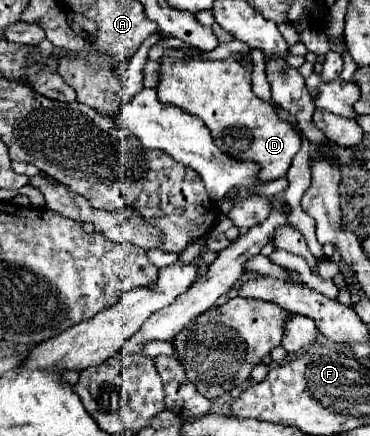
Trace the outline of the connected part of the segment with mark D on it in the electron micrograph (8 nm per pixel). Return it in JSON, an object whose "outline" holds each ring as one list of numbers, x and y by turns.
{"outline":[[166,50,160,58,160,78,158,78,158,100,164,104,174,104,188,114,198,116,210,130,216,146,226,148,232,158,258,162,262,166,260,180,270,182,284,178,292,158,302,146,300,132,278,118,278,108,274,102,260,100,252,92,252,60,244,56,230,56,224,60,204,60,200,50]]}

